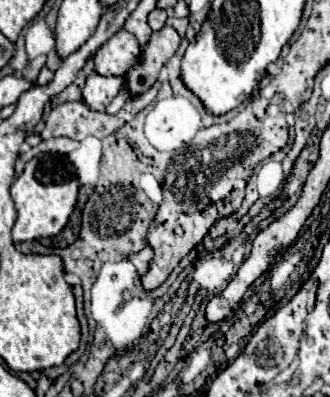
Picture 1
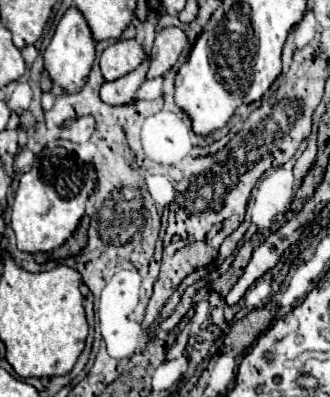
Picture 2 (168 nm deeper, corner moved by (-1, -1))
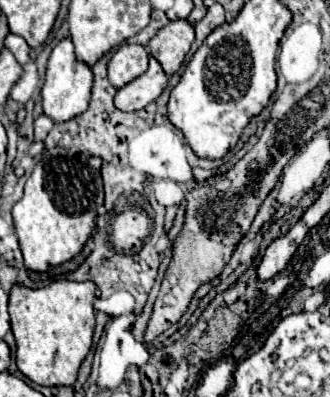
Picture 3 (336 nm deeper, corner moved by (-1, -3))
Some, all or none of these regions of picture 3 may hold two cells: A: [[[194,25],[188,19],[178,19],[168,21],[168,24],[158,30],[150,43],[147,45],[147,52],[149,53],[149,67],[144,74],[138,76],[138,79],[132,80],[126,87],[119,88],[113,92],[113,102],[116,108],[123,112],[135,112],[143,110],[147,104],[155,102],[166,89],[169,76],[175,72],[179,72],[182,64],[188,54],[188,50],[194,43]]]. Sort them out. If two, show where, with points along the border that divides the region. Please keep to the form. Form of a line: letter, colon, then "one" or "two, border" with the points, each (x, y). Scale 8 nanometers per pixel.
A: two, border (150, 56), (161, 65), (163, 72), (168, 77)

